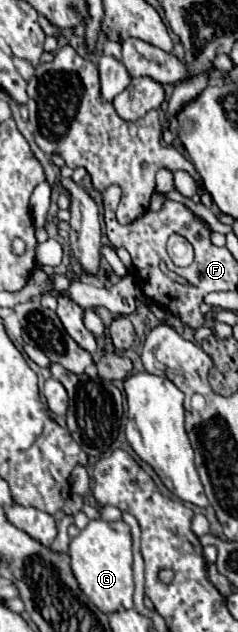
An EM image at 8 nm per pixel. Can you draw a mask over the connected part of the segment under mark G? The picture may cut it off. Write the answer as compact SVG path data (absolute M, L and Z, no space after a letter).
M92 519L78 537L70 541L72 571L80 583L80 589L92 599L92 603L104 613L130 609L134 593L134 553L132 535L124 521L108 522Z

